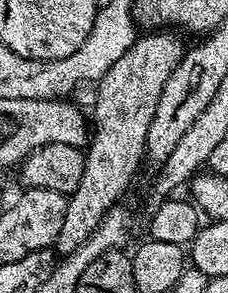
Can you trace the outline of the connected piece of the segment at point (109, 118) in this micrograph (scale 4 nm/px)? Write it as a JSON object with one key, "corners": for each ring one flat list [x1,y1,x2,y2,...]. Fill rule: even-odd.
{"corners":[[150,30,139,35,134,45,119,58,116,63,97,81,98,97,94,100,94,116,92,112,93,132,88,141,84,155,84,174,80,174,80,186,70,193,64,210,64,226,60,226,60,234,56,238,54,248,59,257,72,254,76,246,84,246,87,238,100,226,100,222,119,203,118,200,130,188,138,167,144,164,148,126,152,126,152,114,156,114,156,102,160,102,160,94,164,91,164,82,176,70,184,55,183,37,170,30]]}

